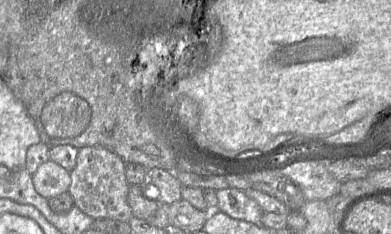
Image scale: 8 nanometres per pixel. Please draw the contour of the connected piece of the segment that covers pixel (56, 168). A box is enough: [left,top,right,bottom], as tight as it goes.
[32,160,71,199]

